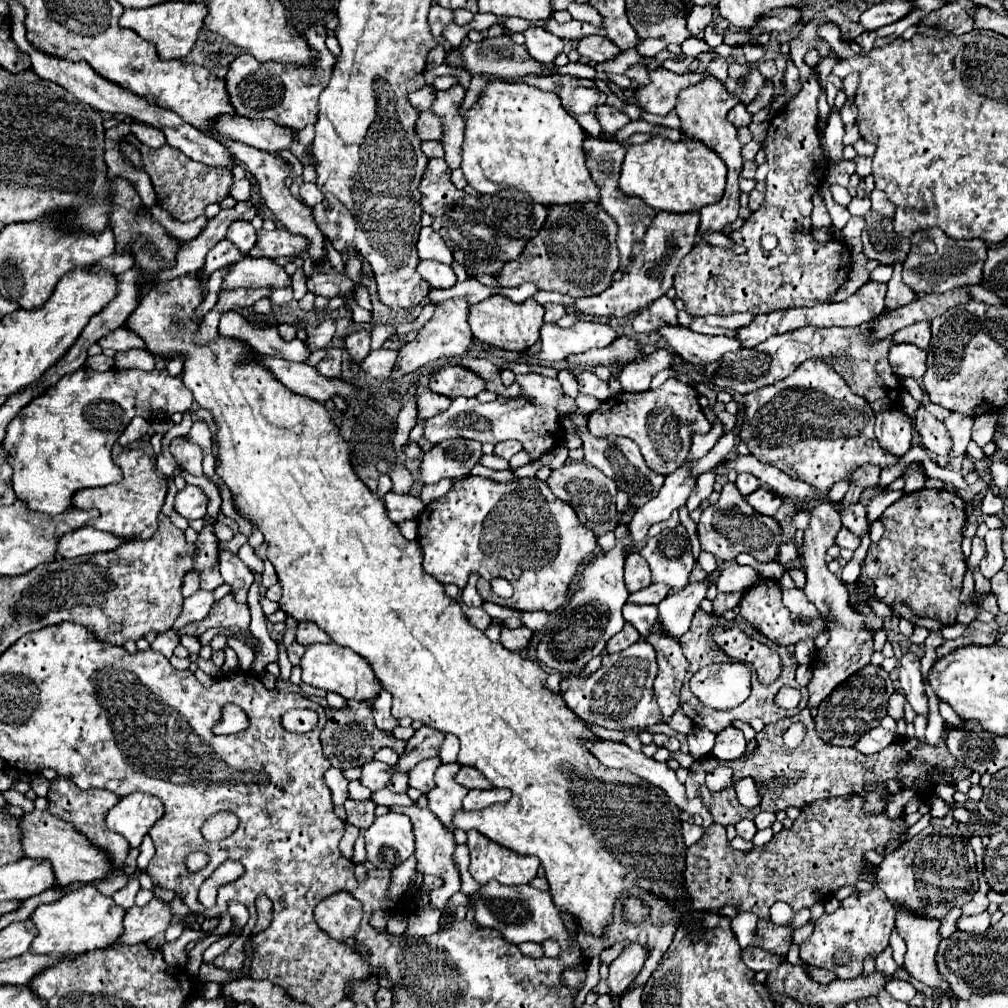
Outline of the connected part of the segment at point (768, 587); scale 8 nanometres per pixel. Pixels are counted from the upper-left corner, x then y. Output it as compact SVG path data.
M760 580L754 588L748 588L744 592L744 598L740 602L740 616L748 620L756 630L760 630L770 642L780 646L792 646L798 640L804 638L816 638L822 632L822 620L812 620L812 624L794 624L790 618L790 612L782 604L782 592L778 588L776 580Z

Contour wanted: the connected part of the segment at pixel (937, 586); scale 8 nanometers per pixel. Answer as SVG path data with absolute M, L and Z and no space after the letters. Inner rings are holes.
M918 490L904 494L888 506L880 520L884 534L878 544L870 544L862 562L862 574L856 580L860 604L876 598L884 604L906 604L916 616L934 618L944 626L954 624L960 608L960 592L967 570L962 554L962 528L966 524L966 502L946 490Z

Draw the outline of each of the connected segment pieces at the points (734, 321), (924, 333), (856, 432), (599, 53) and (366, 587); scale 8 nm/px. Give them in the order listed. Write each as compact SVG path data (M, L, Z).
M751 312L735 313L731 315L709 315L704 318L705 322L714 327L724 327L737 330L740 327L748 325L753 319Z
M918 322L906 326L894 334L894 344L914 344L922 350L928 348L930 342L930 322Z
M806 360L778 384L744 396L740 440L760 462L776 466L794 480L828 492L864 462L882 468L900 462L884 452L874 438L874 412L868 402L850 392L844 378L822 360Z
M586 36L586 38L578 40L576 48L582 58L592 60L596 64L614 60L614 56L618 56L618 48L614 44L610 44L610 40L604 36Z
M186 274L180 276L172 282L164 282L164 284L154 284L152 280L148 280L146 284L142 284L142 294L140 294L140 304L138 308L130 314L126 326L130 330L134 330L144 342L146 342L146 350L150 354L154 354L156 358L164 356L164 358L176 358L176 356L184 356L184 370L182 370L182 380L186 384L186 388L192 390L194 400L202 406L208 408L214 416L214 422L218 424L218 466L216 466L216 474L228 484L230 492L236 496L236 506L240 508L240 512L244 516L248 516L250 520L254 520L258 524L258 528L262 530L266 542L268 542L268 558L276 568L278 580L282 584L282 598L280 598L280 608L284 612L288 612L294 620L302 622L302 620L312 620L316 622L336 644L346 646L354 652L358 652L362 658L366 658L376 674L376 678L380 680L382 688L388 690L394 698L392 702L392 712L394 718L400 720L404 716L410 716L412 720L422 720L426 726L432 726L440 732L450 732L454 736L458 736L460 740L460 756L458 756L458 764L460 766L474 766L478 768L496 788L508 788L512 790L512 800L506 803L496 803L488 806L482 810L465 811L461 810L454 814L454 828L460 828L464 832L468 830L478 830L480 834L484 834L486 838L490 838L492 842L510 848L518 854L532 854L538 856L542 862L542 868L546 870L546 880L550 884L550 894L554 904L576 916L580 920L580 926L586 932L592 932L594 936L600 936L604 932L604 926L612 920L612 908L616 898L622 894L622 890L628 890L632 886L644 888L648 892L657 895L659 898L665 898L669 904L677 904L679 910L686 915L687 901L690 905L689 898L680 898L677 891L684 890L682 884L682 874L684 874L684 856L686 856L686 846L682 842L682 830L680 830L680 810L676 808L676 804L654 784L638 778L638 776L630 776L630 772L622 772L622 770L612 770L606 768L604 764L600 764L584 746L584 740L592 740L590 736L594 736L584 722L574 716L574 712L570 712L562 700L562 696L556 696L552 692L548 692L542 682L546 680L546 672L542 670L542 666L538 662L532 660L524 660L520 654L506 650L500 642L490 642L482 630L474 628L468 618L464 616L460 604L454 598L448 598L444 594L444 586L434 580L434 576L426 574L422 568L422 548L418 546L418 542L408 542L398 526L394 522L388 520L386 516L386 508L384 502L378 500L366 486L364 482L354 474L352 464L350 464L350 448L348 444L340 438L338 426L334 424L332 416L328 414L328 410L314 400L308 400L306 396L294 394L288 388L284 388L282 384L278 384L278 380L274 380L274 376L266 370L260 368L260 364L236 364L236 360L242 356L242 352L248 352L248 346L244 346L242 342L234 340L234 338L222 338L218 336L216 340L212 340L206 346L194 346L192 344L192 336L196 334L200 320L192 320L192 312L196 310L196 306L200 306L202 302L202 290L200 290L200 280L194 274Z

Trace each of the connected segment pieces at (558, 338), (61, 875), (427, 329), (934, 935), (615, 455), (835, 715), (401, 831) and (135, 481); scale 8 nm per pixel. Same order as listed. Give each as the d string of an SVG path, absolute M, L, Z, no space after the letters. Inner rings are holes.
M576 322L574 326L570 328L560 328L556 324L544 324L540 328L540 340L542 340L542 350L538 355L525 354L523 360L518 360L519 362L525 362L528 364L542 364L542 362L558 362L558 360L564 360L566 356L570 354L580 354L580 352L586 352L586 350L592 350L592 348L606 348L608 344L612 344L614 340L618 338L618 332L614 328L610 328L608 324L600 324L600 322Z
M34 810L32 814L22 816L22 848L28 858L50 860L56 882L62 886L76 882L100 882L114 872L114 864L106 852L98 850L84 834L78 834L70 822L52 816L48 810Z
M450 298L446 302L436 304L434 316L424 324L424 328L418 332L416 340L402 346L402 350L398 354L398 362L396 362L398 366L392 372L392 380L406 376L406 374L422 368L424 364L434 362L442 356L462 356L468 350L468 344L472 340L472 332L468 328L466 314L468 314L468 300L466 298Z
M894 904L894 908L896 908L896 926L894 926L894 930L896 930L896 932L904 938L904 942L906 942L906 956L904 956L904 968L906 968L906 972L908 972L912 978L916 978L916 980L924 982L926 986L934 988L936 992L946 992L946 994L954 996L954 994L950 992L946 980L942 980L942 976L938 974L938 970L936 970L936 960L934 960L934 958L936 958L938 944L940 944L940 934L938 934L940 922L938 922L938 920L926 920L926 918L922 918L922 916L914 916L914 912L906 912L906 908L898 908L896 904Z
M580 428L580 430L578 430L578 436L580 436L582 442L584 442L582 448L584 448L584 458L586 458L586 462L592 464L592 466L596 466L596 468L598 468L600 472L604 472L608 478L612 478L612 480L616 482L616 486L622 488L622 490L630 496L630 504L632 504L632 506L642 506L642 504L646 504L648 500L652 500L652 498L660 492L660 488L662 488L662 484L664 484L664 476L652 472L652 470L646 466L642 454L640 454L640 448L638 448L632 440L622 438L622 436L608 436L608 438L604 438L604 440L600 440L600 438L590 436L586 428Z
M864 666L856 674L852 674L846 682L842 682L822 704L818 706L818 716L814 718L816 730L820 736L838 736L838 744L854 746L858 736L878 726L886 716L886 706L892 696L892 684L888 672L880 666Z
M388 812L378 816L364 832L368 860L374 868L394 870L414 854L412 824L406 814Z
M114 444L112 454L116 454L114 462L120 466L124 478L118 484L110 484L104 488L86 488L74 494L74 506L90 506L100 512L98 518L90 520L90 524L98 530L106 530L118 534L124 540L148 540L158 528L158 514L164 506L164 498L168 492L166 478L158 472L154 458L142 446L120 446Z

